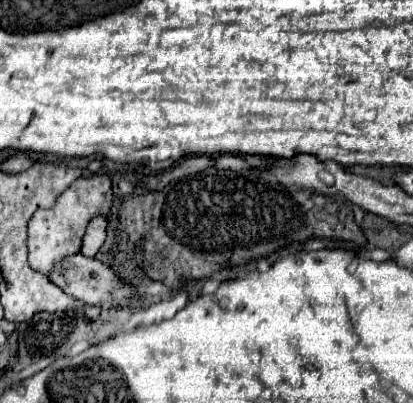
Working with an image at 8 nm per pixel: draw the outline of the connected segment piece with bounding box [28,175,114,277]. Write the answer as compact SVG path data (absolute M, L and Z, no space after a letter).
M90 175L76 179L56 201L52 209L38 209L28 221L28 261L30 267L48 277L48 271L58 263L58 259L66 259L68 255L80 253L82 237L86 233L88 223L98 217L110 215L114 201L112 183L106 175Z

